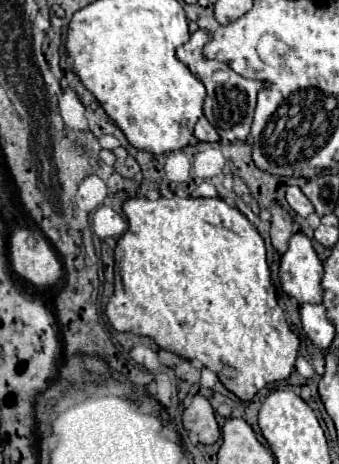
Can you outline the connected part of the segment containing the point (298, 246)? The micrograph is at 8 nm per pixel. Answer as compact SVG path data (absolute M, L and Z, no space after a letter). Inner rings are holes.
M302 232L290 238L290 246L280 262L280 286L298 304L322 302L322 262L312 248L312 240Z

